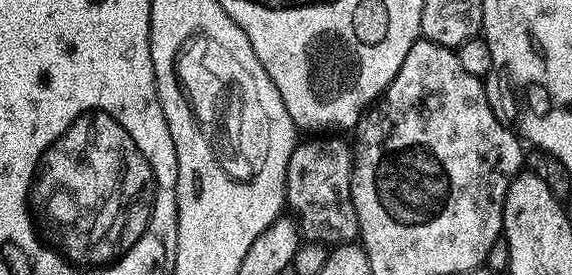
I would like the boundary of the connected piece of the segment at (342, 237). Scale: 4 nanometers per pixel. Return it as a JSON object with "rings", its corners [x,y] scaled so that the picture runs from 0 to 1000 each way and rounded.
{"rings":[[[540,498],[535,520],[517,524],[512,535],[509,571],[502,585],[498,611],[498,753],[503,764],[512,764],[510,793],[516,800],[517,825],[528,873],[538,876],[547,891],[598,891],[601,884],[615,884],[628,855],[628,804],[621,789],[621,745],[614,731],[614,629],[617,625],[617,542],[607,516],[601,520],[601,502],[582,498],[589,505],[568,505],[575,498]]]}

